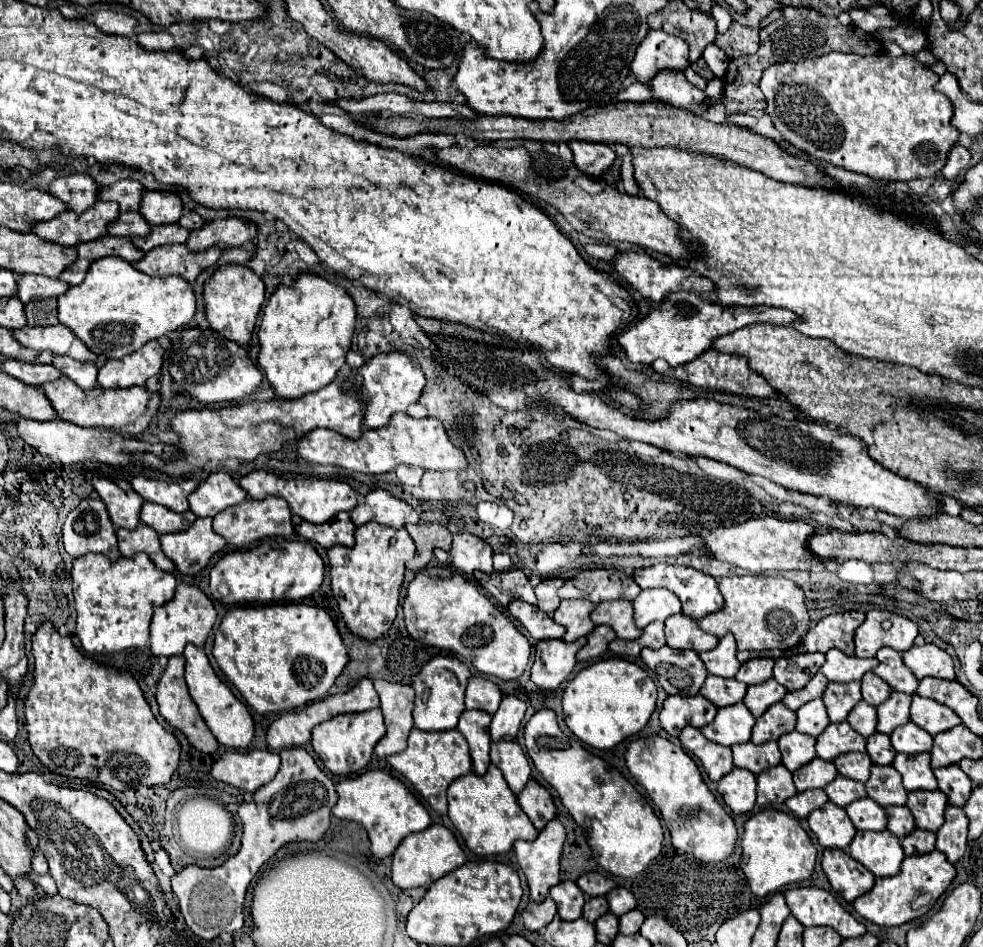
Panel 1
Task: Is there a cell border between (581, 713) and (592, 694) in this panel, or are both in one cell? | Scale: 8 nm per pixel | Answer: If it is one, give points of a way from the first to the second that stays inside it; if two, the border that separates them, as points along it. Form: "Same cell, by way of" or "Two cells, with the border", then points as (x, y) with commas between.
Same cell, by way of (585, 705)

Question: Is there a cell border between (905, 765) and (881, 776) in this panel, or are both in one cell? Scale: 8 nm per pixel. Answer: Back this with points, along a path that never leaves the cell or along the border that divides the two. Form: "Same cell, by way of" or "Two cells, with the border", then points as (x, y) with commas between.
Two cells, with the border (892, 764), (894, 766), (894, 769), (896, 769), (896, 771), (901, 775), (904, 784), (904, 789), (906, 789), (907, 792)

